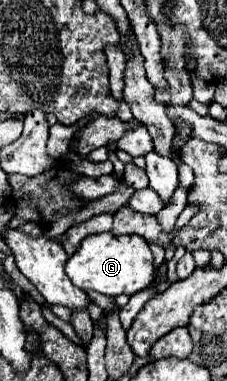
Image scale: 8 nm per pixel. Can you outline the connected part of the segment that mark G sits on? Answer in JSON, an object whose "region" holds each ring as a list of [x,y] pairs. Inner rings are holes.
{"region":[[[112,232],[92,234],[86,236],[76,248],[76,252],[66,260],[66,274],[82,290],[96,290],[108,296],[118,294],[132,296],[148,288],[154,280],[152,252],[148,248],[148,242],[136,234],[122,234],[122,236],[116,236]]]}

